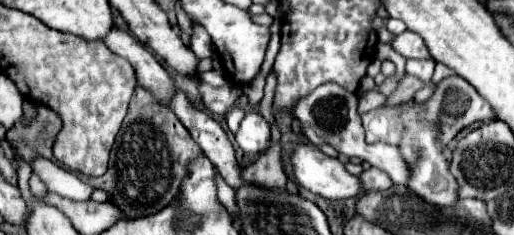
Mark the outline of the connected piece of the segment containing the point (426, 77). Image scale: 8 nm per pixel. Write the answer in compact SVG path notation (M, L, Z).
M425 58L425 60L407 60L407 74L413 74L417 78L423 78L425 84L431 82L431 76L433 76L433 68L435 68L435 60L433 58Z

